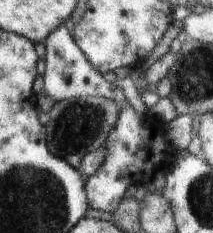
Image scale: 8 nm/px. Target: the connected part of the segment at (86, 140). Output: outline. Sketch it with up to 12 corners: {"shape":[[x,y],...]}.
{"shape":[[81,96],[48,112],[48,151],[82,173],[106,143],[118,103]]}

